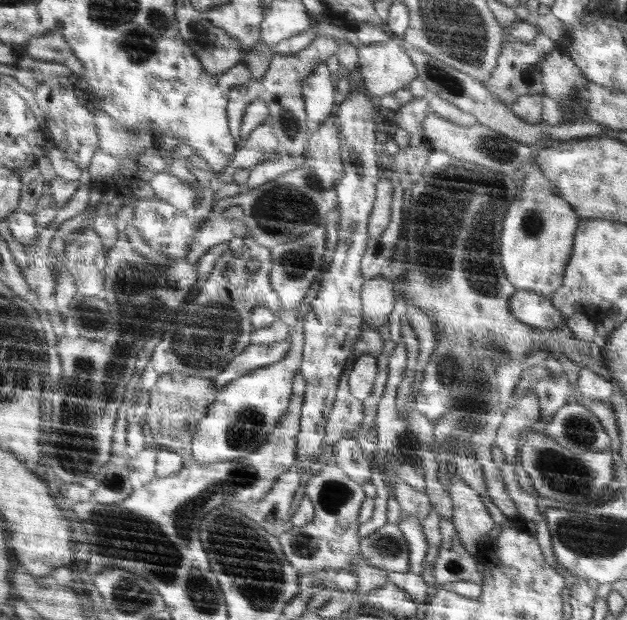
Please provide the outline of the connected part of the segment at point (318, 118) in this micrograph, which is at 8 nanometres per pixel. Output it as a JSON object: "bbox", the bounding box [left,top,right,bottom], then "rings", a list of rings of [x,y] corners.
{"bbox":[301,62,335,131],"rings":[[[325,62],[316,64],[314,70],[301,81],[301,93],[306,97],[309,127],[316,131],[332,114],[332,107],[335,104],[335,78],[332,77]]]}

